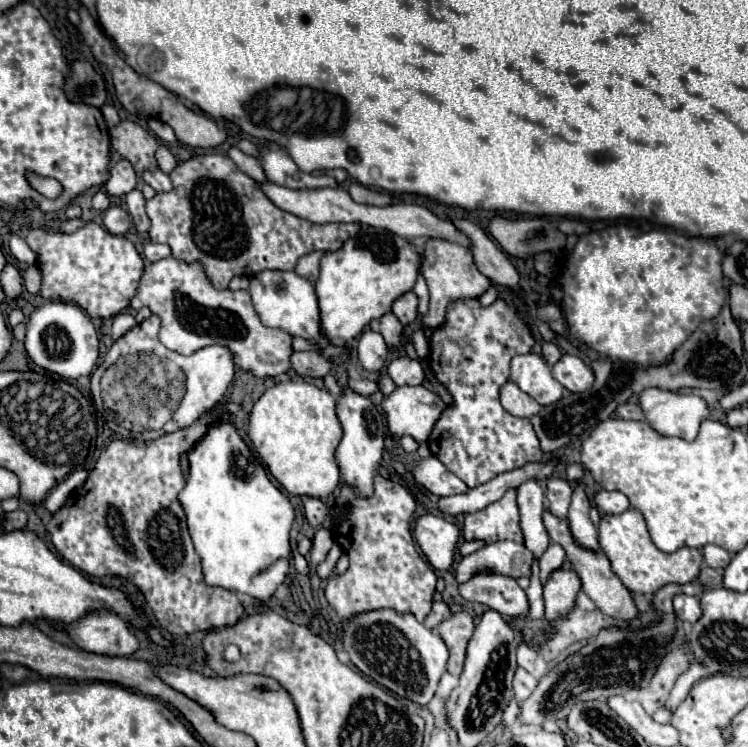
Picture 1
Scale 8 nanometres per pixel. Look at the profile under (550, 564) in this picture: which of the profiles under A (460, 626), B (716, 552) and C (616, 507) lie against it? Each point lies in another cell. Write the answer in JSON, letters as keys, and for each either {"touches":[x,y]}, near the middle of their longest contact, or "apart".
{"A":"apart","B":"apart","C":"apart"}

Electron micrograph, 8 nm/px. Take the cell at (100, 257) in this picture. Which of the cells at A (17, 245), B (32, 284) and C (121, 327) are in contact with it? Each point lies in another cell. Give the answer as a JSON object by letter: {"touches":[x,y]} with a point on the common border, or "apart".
{"A":{"touches":[31,249]},"B":{"touches":[41,278]},"C":{"touches":[120,312]}}

